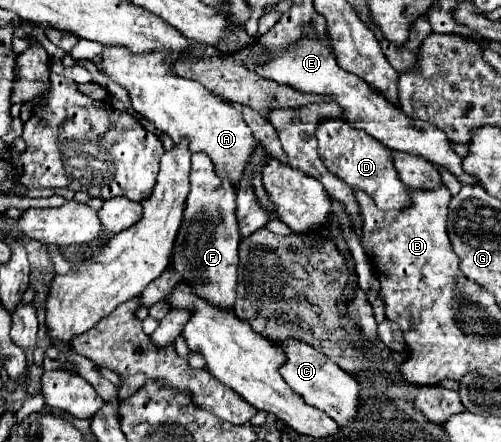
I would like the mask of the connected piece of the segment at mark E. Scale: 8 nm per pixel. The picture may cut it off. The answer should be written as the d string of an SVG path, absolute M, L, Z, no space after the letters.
M303 38L295 44L291 44L283 54L271 54L271 60L263 66L253 66L253 58L249 60L249 68L255 72L261 72L263 78L271 78L279 84L289 84L297 88L299 92L313 92L313 94L331 94L337 104L345 110L345 120L353 124L359 130L365 130L369 136L377 138L381 144L385 144L391 150L401 150L409 154L423 156L425 160L445 166L451 174L459 178L463 184L473 184L473 176L465 174L461 170L461 158L453 152L449 146L449 138L439 130L433 128L433 124L425 120L413 120L405 116L397 106L389 104L381 94L377 94L369 84L365 84L359 76L353 76L351 72L345 72L339 68L337 60L333 58L333 52L329 50L329 44Z

